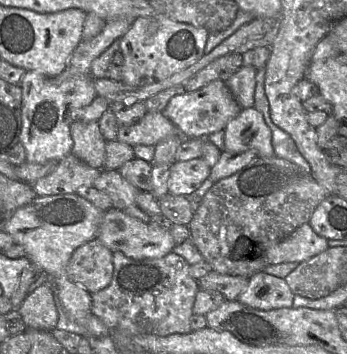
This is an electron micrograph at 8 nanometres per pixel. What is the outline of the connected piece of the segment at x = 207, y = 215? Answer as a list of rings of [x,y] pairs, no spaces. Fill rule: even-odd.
[[[277,156],[256,158],[205,193],[188,225],[190,240],[213,271],[250,278],[269,265],[267,251],[308,223],[316,207],[329,196],[311,173],[292,162]]]

